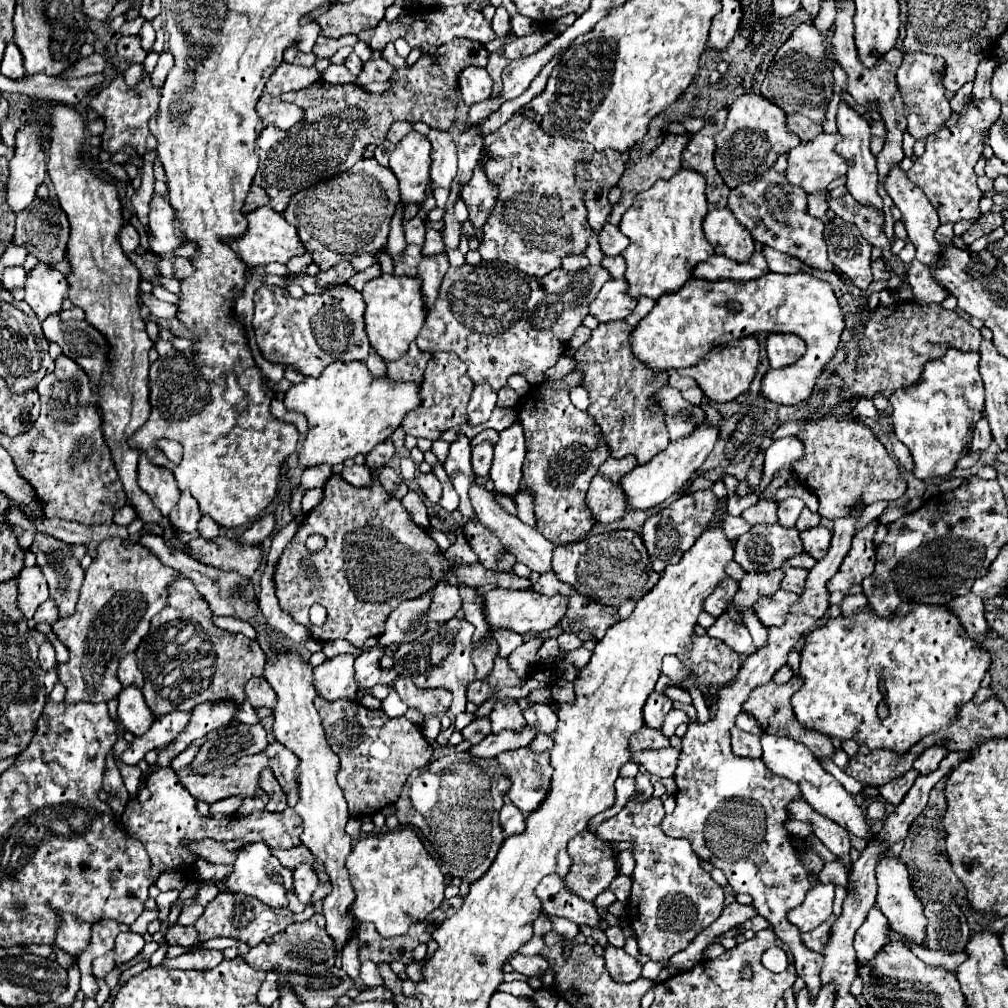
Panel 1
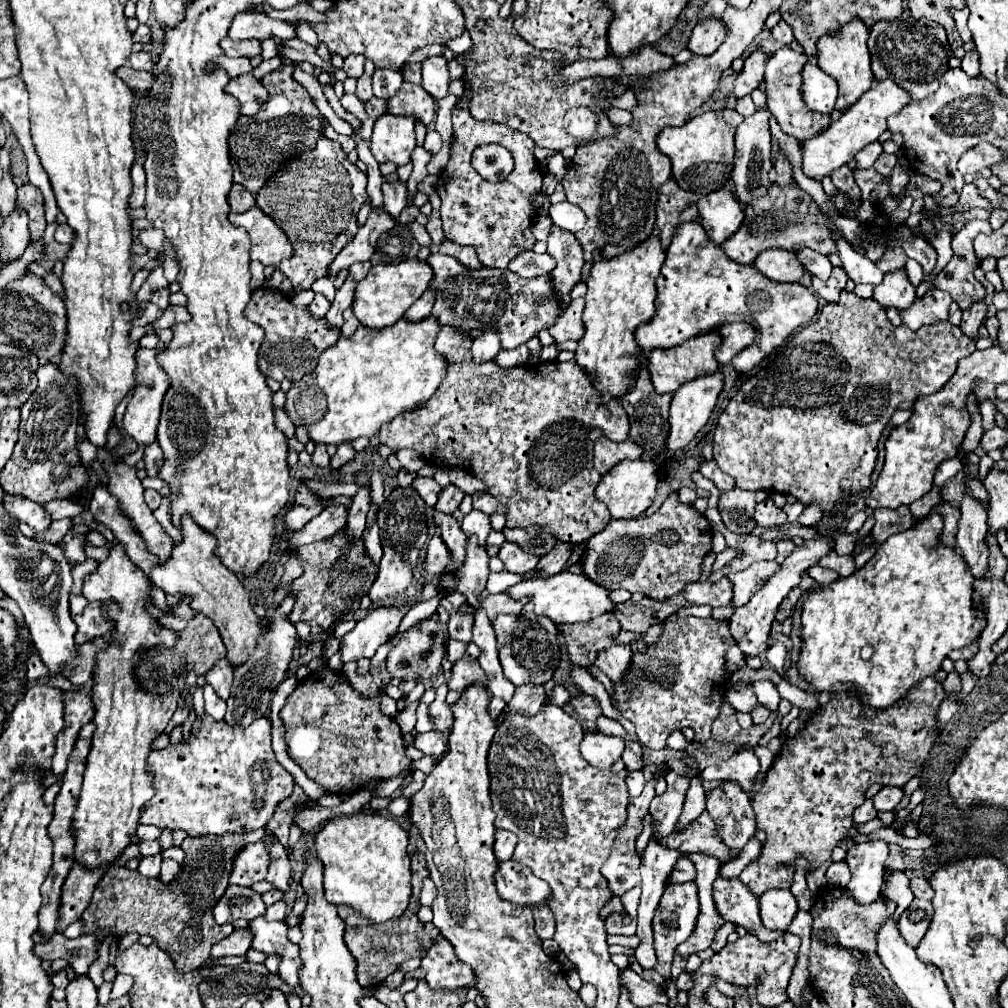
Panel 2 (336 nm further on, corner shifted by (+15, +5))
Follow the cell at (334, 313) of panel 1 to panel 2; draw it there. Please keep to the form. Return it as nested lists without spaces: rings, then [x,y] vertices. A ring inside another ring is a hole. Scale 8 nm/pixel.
[[[260,287],[252,291],[250,303],[246,305],[246,317],[266,331],[264,343],[258,351],[258,367],[266,377],[276,381],[282,381],[284,377],[300,381],[300,377],[312,373],[320,353],[332,347],[340,337],[340,327],[330,327],[326,319],[314,317],[308,307],[292,305],[290,295],[278,289]]]

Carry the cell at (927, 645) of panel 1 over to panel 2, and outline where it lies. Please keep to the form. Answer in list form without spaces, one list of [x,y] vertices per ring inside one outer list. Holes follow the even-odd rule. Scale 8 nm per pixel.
[[[928,515],[914,527],[888,537],[862,569],[808,595],[802,605],[802,651],[798,659],[798,673],[816,691],[852,691],[864,705],[886,709],[904,699],[912,685],[928,675],[934,675],[950,651],[962,649],[980,637],[986,617],[974,601],[974,577],[968,573],[968,567],[956,549],[936,545],[940,529],[940,517]],[[866,645],[874,647],[874,655],[868,661],[860,657],[860,651]]]

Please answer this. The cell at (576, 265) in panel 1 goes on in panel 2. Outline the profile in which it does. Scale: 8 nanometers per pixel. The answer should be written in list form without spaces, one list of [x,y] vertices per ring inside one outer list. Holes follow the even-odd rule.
[[[534,251],[520,253],[520,257],[512,259],[508,265],[510,271],[520,273],[520,277],[524,277],[524,279],[532,279],[532,277],[538,277],[544,273],[552,273],[554,267],[556,267],[556,261],[548,253],[538,255]]]

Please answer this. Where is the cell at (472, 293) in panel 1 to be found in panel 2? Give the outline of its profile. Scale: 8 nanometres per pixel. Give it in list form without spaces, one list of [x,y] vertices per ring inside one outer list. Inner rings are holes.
[[[432,253],[428,257],[428,265],[434,271],[430,285],[436,293],[432,315],[440,321],[440,325],[448,325],[472,337],[494,331],[502,339],[502,349],[516,349],[518,345],[524,345],[542,329],[556,325],[562,315],[562,301],[550,275],[524,279],[510,269],[468,269],[456,257],[440,253]]]

